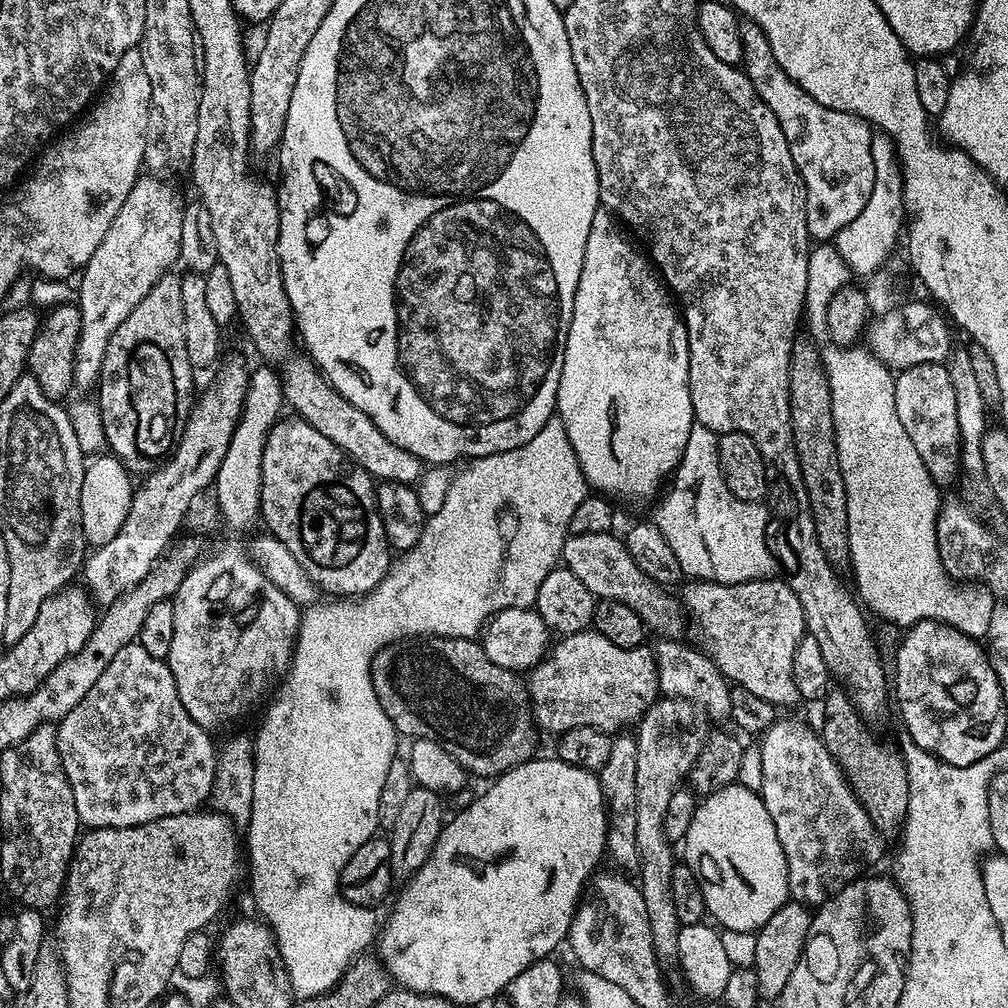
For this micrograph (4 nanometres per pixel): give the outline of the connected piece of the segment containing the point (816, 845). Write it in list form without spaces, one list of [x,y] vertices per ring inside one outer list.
[[[778,718],[762,733],[758,743],[762,756],[762,786],[759,794],[774,822],[774,830],[778,830],[782,854],[786,854],[789,897],[805,906],[825,904],[847,884],[861,879],[871,869],[868,868],[871,864],[883,858],[885,837],[874,826],[870,814],[866,814],[862,802],[844,777],[843,770],[813,729],[811,732],[796,720]]]

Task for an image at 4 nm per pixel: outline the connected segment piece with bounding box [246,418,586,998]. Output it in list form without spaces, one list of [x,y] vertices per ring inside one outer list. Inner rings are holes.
[[[559,418],[548,420],[546,426],[542,426],[542,430],[538,430],[538,434],[534,434],[534,438],[530,438],[530,442],[526,442],[526,446],[518,446],[514,450],[506,450],[505,452],[490,454],[489,456],[480,456],[477,460],[473,460],[467,466],[461,468],[464,469],[462,469],[460,473],[455,473],[455,475],[452,476],[450,486],[446,490],[446,500],[442,502],[442,510],[439,510],[433,516],[429,516],[425,519],[424,529],[422,530],[422,534],[418,538],[416,545],[403,553],[403,555],[399,557],[400,561],[398,561],[397,564],[395,561],[395,563],[389,567],[388,572],[384,575],[382,582],[377,588],[372,589],[371,592],[359,598],[332,598],[329,599],[329,604],[324,604],[325,602],[317,602],[311,604],[309,608],[303,609],[300,617],[300,629],[296,635],[296,649],[292,651],[292,662],[289,664],[288,671],[283,677],[278,691],[275,693],[275,696],[277,695],[276,701],[274,701],[268,708],[268,717],[265,718],[264,725],[260,728],[260,733],[258,733],[257,736],[254,736],[254,751],[256,754],[256,761],[254,762],[254,802],[252,803],[250,818],[246,825],[246,831],[248,831],[248,836],[246,832],[246,860],[247,863],[248,860],[252,863],[252,900],[256,903],[257,910],[261,912],[257,913],[259,913],[264,923],[271,928],[273,934],[276,936],[278,950],[282,954],[282,962],[286,966],[288,977],[292,983],[292,991],[300,998],[305,996],[320,996],[324,992],[330,991],[342,978],[344,971],[347,970],[349,966],[359,958],[359,956],[365,955],[365,953],[371,949],[368,948],[371,944],[373,947],[374,941],[378,936],[378,920],[376,924],[375,916],[377,913],[373,911],[373,909],[363,908],[357,904],[350,903],[340,894],[340,875],[346,866],[346,862],[350,862],[350,858],[354,858],[354,850],[358,850],[358,846],[362,846],[366,841],[373,839],[373,837],[377,835],[378,829],[380,828],[380,819],[378,818],[378,794],[382,794],[382,786],[386,783],[386,774],[390,774],[390,762],[394,762],[398,759],[398,752],[396,752],[398,733],[395,726],[390,722],[390,718],[386,718],[386,710],[382,710],[382,702],[378,702],[378,694],[374,690],[374,682],[372,681],[372,664],[376,661],[376,653],[383,650],[388,644],[394,644],[397,640],[406,640],[409,638],[419,638],[422,636],[453,636],[454,638],[467,636],[472,638],[483,629],[484,625],[492,619],[494,614],[498,614],[507,608],[532,608],[538,598],[538,586],[542,586],[546,574],[550,574],[553,570],[554,561],[552,561],[552,544],[560,546],[568,539],[570,535],[568,530],[568,527],[570,526],[570,518],[574,518],[574,510],[578,510],[578,506],[582,503],[586,495],[586,481],[582,474],[582,470],[580,469],[580,463],[574,454],[574,446],[570,446],[570,438],[566,434],[564,424]]]

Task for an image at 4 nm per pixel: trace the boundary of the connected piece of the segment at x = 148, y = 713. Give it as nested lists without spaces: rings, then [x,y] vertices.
[[[139,642],[122,646],[114,657],[114,662],[106,666],[102,678],[94,682],[90,694],[70,710],[70,714],[63,716],[56,724],[56,741],[58,754],[64,767],[66,778],[70,782],[70,790],[74,790],[74,806],[78,810],[78,818],[85,829],[93,828],[129,828],[146,822],[154,822],[158,818],[166,818],[183,812],[195,812],[201,807],[203,800],[207,801],[212,795],[212,788],[216,784],[216,769],[218,765],[218,748],[212,745],[213,737],[204,731],[190,714],[186,714],[186,706],[182,706],[182,698],[178,698],[178,686],[174,686],[174,674],[168,669],[167,663],[146,654],[146,650]]]

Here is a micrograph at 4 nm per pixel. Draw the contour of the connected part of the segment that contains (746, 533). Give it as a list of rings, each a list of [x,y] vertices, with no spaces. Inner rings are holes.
[[[692,427],[680,465],[671,477],[670,487],[663,493],[664,501],[656,508],[654,523],[668,541],[685,577],[692,580],[709,580],[715,584],[737,584],[775,577],[778,572],[778,561],[768,549],[769,509],[763,503],[739,500],[734,498],[734,494],[730,494],[720,473],[719,445],[717,433],[709,428]]]

